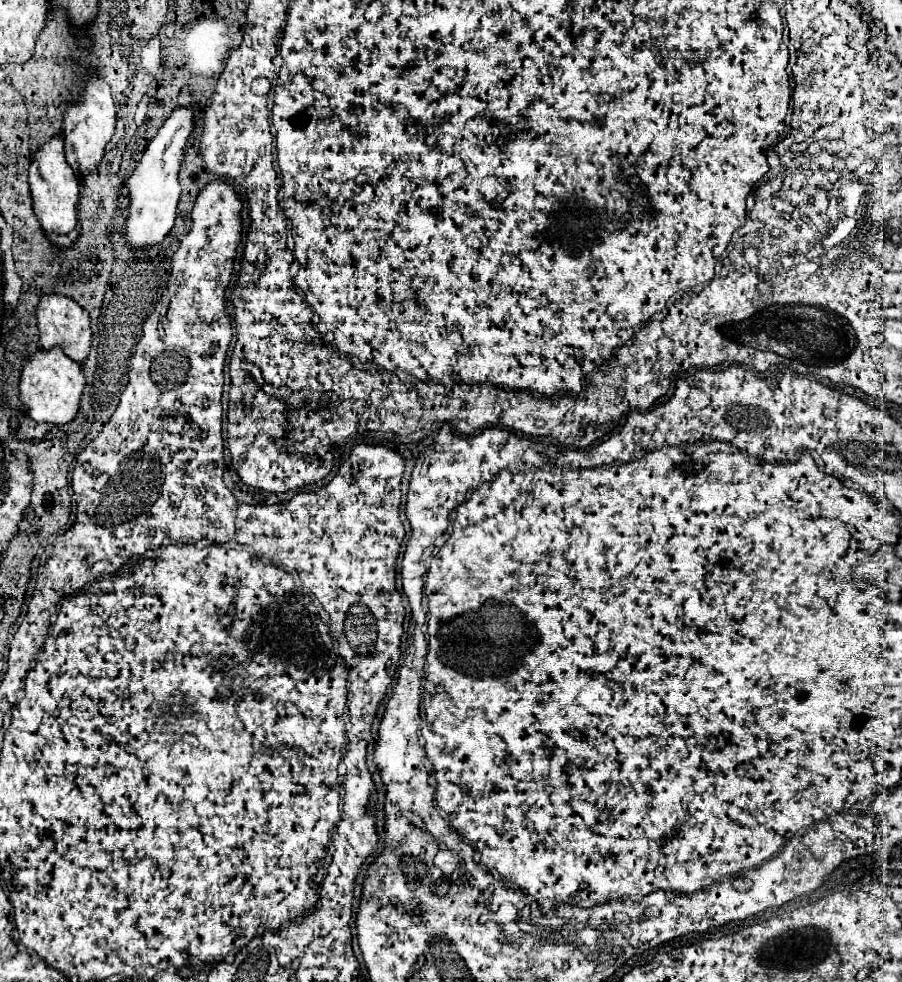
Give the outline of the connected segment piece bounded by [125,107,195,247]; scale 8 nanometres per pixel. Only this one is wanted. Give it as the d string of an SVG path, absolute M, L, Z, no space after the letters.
M179 107L175 109L169 119L161 125L157 135L149 141L147 151L137 165L137 169L129 177L129 209L127 209L127 243L131 247L149 247L159 243L173 227L177 217L177 203L181 195L179 185L179 169L185 159L185 145L189 143L195 129L195 113L193 107Z

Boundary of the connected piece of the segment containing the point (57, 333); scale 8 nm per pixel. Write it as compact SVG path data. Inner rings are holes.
M41 295L39 307L37 307L37 327L39 327L39 345L41 349L53 349L59 345L69 359L75 363L81 363L87 359L91 351L91 327L89 327L89 315L85 309L81 309L71 297L67 295Z

